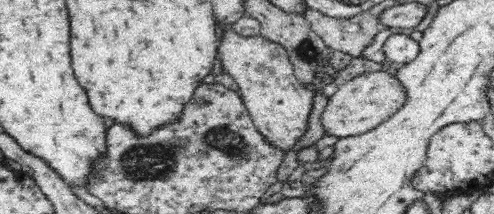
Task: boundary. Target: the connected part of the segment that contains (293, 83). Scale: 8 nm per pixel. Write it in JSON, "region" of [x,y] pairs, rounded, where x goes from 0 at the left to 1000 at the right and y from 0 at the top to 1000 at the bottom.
{"region":[[[464,121],[453,126],[441,257],[449,318],[482,393],[482,430],[504,519],[514,584],[540,659],[569,696],[589,701],[621,617],[636,430],[617,411],[595,350],[577,210],[532,164],[486,164]]]}

